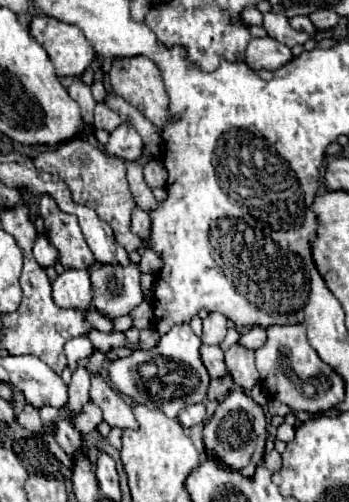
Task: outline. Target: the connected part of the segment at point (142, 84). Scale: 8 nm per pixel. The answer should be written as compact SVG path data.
M130 57L130 59L116 59L108 73L110 85L116 95L124 97L132 107L136 107L148 121L152 121L158 129L164 127L168 117L168 93L164 89L162 77L158 67L148 57Z

